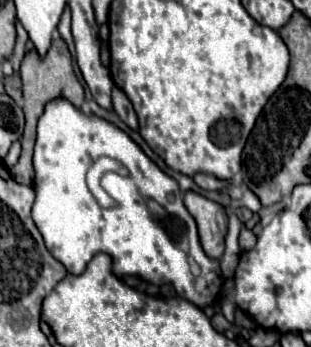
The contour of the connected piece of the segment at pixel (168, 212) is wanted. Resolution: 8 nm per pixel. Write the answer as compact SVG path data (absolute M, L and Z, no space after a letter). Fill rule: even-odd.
M57 97L57 99L51 99L47 105L45 105L45 111L43 111L43 115L39 117L39 125L37 125L37 141L35 141L35 153L33 153L33 167L35 167L35 181L33 181L33 189L35 189L35 203L33 203L33 207L31 207L31 217L33 217L33 221L35 221L35 225L37 225L37 229L39 229L39 233L43 235L43 241L45 241L45 247L49 249L49 253L57 259L57 261L61 261L63 263L63 267L69 271L69 273L73 273L73 275L81 275L83 271L85 271L85 267L87 267L87 263L97 255L97 253L105 253L105 255L109 255L111 259L113 259L113 275L117 275L117 277L123 277L123 275L137 275L137 277L141 277L143 281L149 281L149 283L155 283L155 285L163 285L163 283L171 283L173 287L175 287L175 291L177 291L177 295L179 297L183 297L183 299L187 299L187 301L191 301L191 303L195 303L197 307L207 307L207 305L213 305L215 301L217 301L217 295L219 295L219 291L221 291L221 267L219 267L219 261L215 261L215 259L209 259L203 251L201 251L201 243L199 243L199 235L197 235L197 225L195 225L195 219L189 215L189 211L185 209L185 205L183 205L183 193L181 193L181 189L179 189L179 185L177 185L177 181L173 179L173 177L169 177L167 173L163 173L143 151L141 151L141 147L125 133L125 131L121 131L117 125L113 125L113 123L109 123L109 121L105 121L105 119L101 119L101 117L97 117L97 115L93 115L93 113L89 113L89 115L85 115L81 109L77 109L73 103L69 103L67 99L63 99L63 97ZM99 157L111 157L111 159L115 159L115 161L119 161L125 169L127 169L127 175L119 175L119 173L115 173L115 171L109 171L109 173L105 173L103 175L103 181L101 181L101 185L103 185L103 189L111 195L111 199L117 203L117 205L113 205L113 207L101 207L99 203L97 203L97 199L91 195L91 191L89 191L89 187L87 187L87 169L99 159Z

